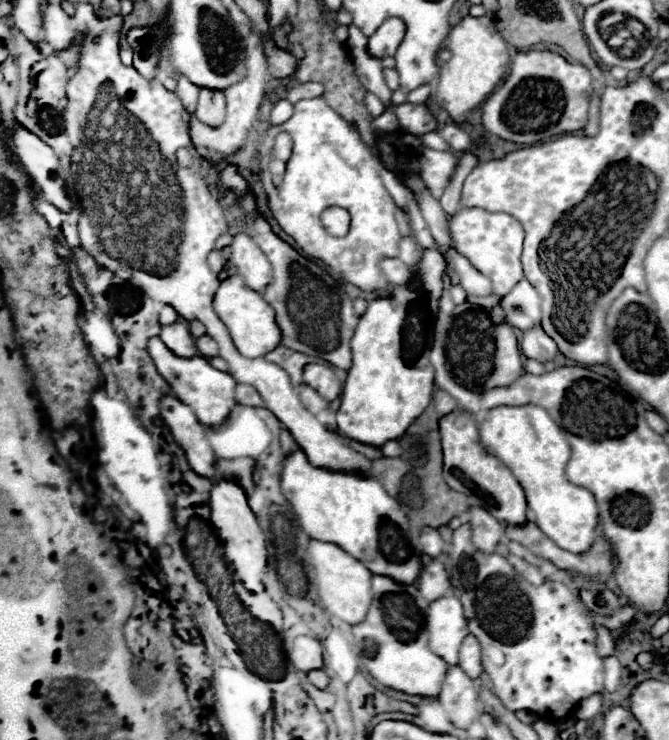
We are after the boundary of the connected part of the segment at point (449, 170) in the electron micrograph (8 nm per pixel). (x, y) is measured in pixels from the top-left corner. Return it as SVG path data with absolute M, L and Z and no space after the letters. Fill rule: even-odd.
M420 148L418 162L420 162L420 176L426 182L426 188L438 200L444 188L448 186L450 176L456 170L456 154L432 148Z

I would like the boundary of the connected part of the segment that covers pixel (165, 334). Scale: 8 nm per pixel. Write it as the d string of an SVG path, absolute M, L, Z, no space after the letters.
M174 322L170 326L164 326L160 332L160 340L180 358L192 358L196 356L196 344L192 334L188 332L188 326L184 322Z

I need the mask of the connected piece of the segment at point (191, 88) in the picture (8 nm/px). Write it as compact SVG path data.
M180 76L180 78L178 78L176 94L180 96L180 100L182 100L182 104L186 106L186 110L192 114L192 112L196 110L196 102L198 102L198 88L196 88L186 76Z

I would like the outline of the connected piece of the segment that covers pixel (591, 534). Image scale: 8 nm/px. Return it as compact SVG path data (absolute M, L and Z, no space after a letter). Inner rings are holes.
M532 404L520 408L494 408L488 420L480 422L480 440L490 454L498 456L512 470L526 494L530 518L540 530L562 550L572 554L588 552L596 538L598 506L588 488L568 482L564 470L570 462L572 446L548 412Z

